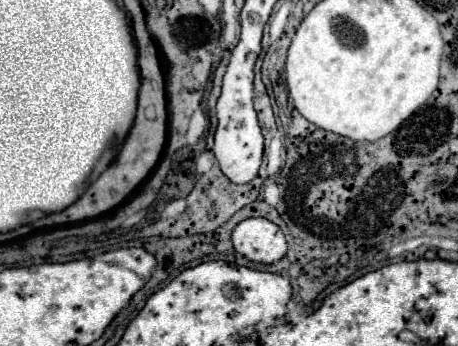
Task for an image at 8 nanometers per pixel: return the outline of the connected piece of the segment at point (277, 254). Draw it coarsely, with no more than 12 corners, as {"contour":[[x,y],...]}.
{"contour":[[264,217],[232,231],[238,253],[270,265],[286,255],[282,229]]}

